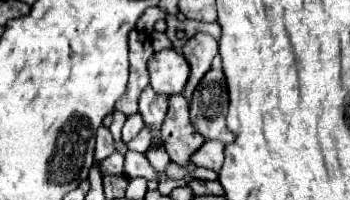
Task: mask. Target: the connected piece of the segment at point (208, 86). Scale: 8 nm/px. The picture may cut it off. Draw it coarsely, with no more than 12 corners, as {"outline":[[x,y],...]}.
{"outline":[[209,70],[191,98],[205,140],[233,142],[225,126],[227,86]]}

